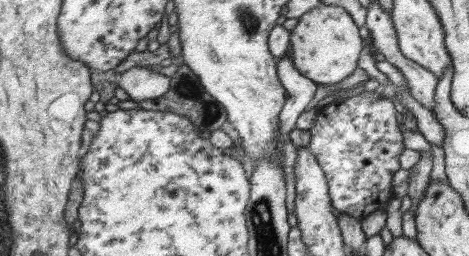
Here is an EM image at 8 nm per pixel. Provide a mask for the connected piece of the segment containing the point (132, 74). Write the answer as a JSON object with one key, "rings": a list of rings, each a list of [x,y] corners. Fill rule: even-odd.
{"rings":[[[140,67],[128,69],[118,78],[119,88],[127,92],[134,101],[161,97],[169,91],[170,81],[171,76]]]}

